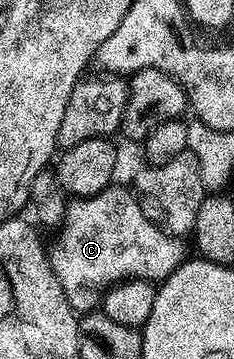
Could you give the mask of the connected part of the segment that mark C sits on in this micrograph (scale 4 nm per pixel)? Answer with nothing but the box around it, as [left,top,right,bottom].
[49,184,184,312]

